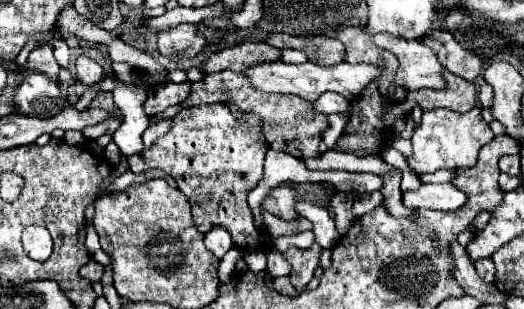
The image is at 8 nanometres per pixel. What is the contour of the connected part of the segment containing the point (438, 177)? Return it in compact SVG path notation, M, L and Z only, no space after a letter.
M435 171L435 173L421 173L421 183L445 183L453 179L453 171Z

